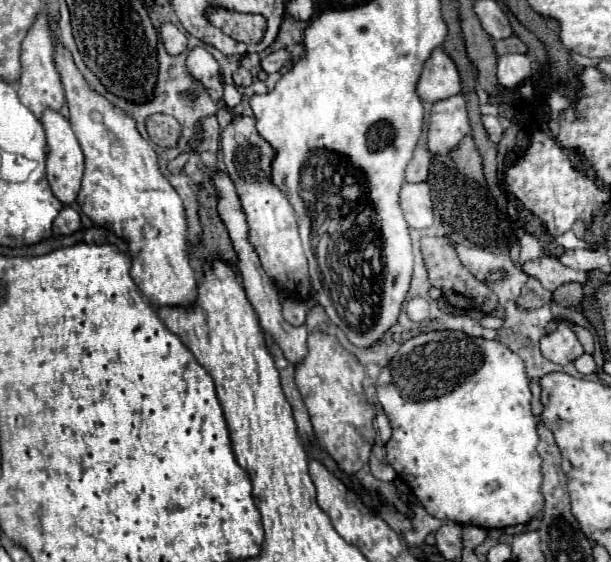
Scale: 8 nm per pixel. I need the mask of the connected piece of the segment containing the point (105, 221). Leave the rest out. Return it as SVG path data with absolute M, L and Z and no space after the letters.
M58 43L56 47L56 67L60 71L66 99L70 105L70 125L78 137L82 153L86 157L86 169L82 179L82 189L78 193L78 205L84 215L92 219L92 223L114 231L116 235L124 237L130 247L132 269L130 277L138 285L144 299L160 309L160 307L192 307L198 299L198 279L190 265L188 257L188 215L184 201L170 185L170 181L160 173L158 157L154 147L140 137L134 121L124 115L122 109L108 103L102 95L94 93L80 71L76 69L72 55Z

